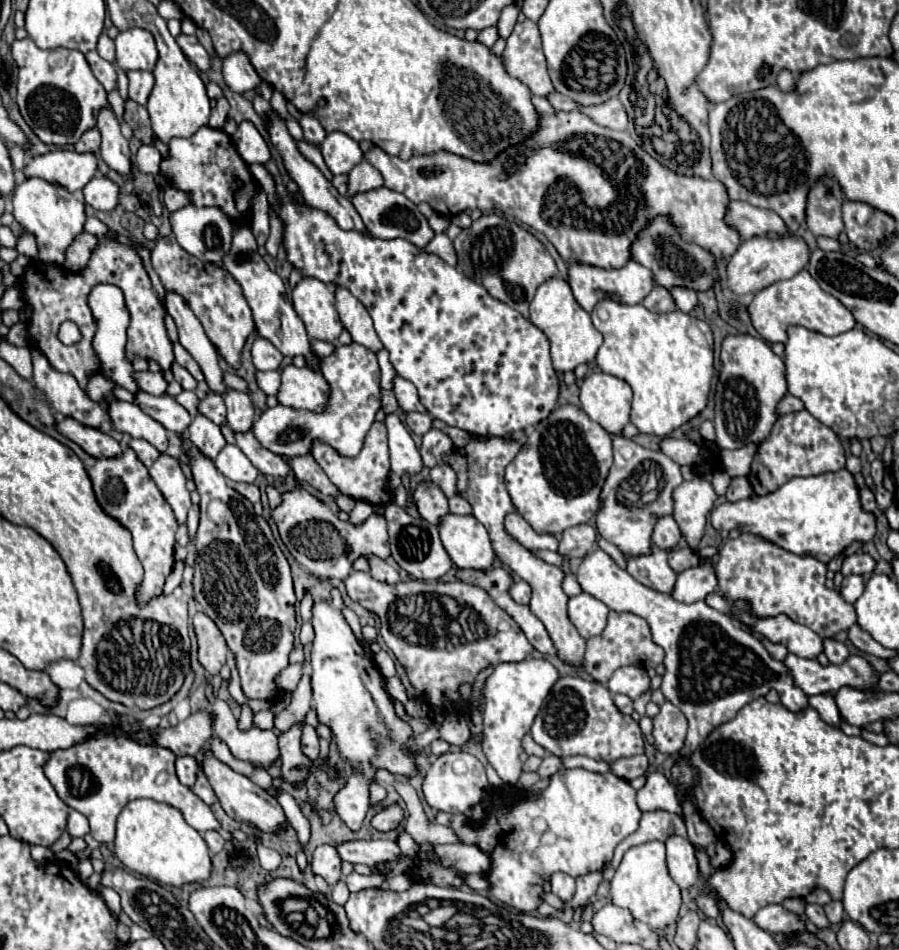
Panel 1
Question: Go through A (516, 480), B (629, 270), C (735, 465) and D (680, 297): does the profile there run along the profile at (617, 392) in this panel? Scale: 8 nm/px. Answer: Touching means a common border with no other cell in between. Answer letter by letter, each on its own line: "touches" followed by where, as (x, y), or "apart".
A: touches (598, 423)
B: apart
C: apart
D: apart

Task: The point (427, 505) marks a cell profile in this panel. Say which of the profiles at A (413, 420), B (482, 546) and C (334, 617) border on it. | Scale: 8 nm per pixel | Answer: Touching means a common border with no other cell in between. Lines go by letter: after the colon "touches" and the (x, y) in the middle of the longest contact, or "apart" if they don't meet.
A: apart
B: touches (442, 517)
C: apart

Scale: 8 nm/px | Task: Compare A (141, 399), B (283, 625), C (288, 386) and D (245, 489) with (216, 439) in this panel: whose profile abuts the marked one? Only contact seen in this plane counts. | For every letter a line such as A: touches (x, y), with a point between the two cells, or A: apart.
A: touches (189, 426)
B: touches (201, 452)
C: apart
D: apart

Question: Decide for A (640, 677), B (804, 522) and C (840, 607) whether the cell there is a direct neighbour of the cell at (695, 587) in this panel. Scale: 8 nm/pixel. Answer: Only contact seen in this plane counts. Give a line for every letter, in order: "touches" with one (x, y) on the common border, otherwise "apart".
A: apart
B: apart
C: touches (716, 575)

